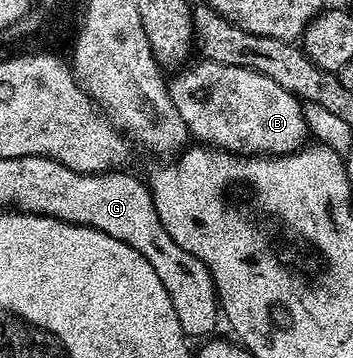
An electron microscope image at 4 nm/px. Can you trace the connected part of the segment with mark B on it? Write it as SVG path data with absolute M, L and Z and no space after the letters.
M205 59L199 62L199 65L187 64L168 81L172 103L176 103L176 111L180 111L180 119L184 119L187 134L195 142L239 155L271 157L296 153L307 144L303 102L284 91L280 83L268 79L268 75L260 75L260 71L218 65Z

